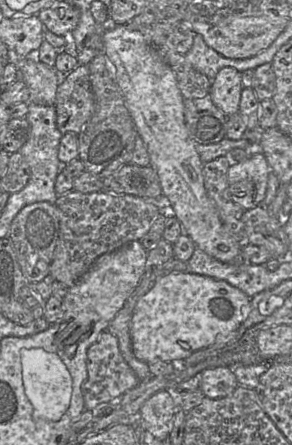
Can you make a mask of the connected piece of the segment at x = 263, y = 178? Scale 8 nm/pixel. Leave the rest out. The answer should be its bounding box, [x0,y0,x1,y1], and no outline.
[227,153,270,210]

